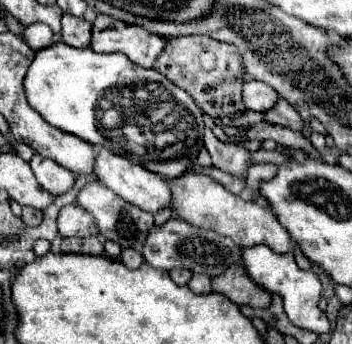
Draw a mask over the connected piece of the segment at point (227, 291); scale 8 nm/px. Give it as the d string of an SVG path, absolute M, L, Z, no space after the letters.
M241 264L229 266L223 274L215 276L211 280L211 286L215 292L225 294L229 300L233 300L239 306L251 306L251 308L267 308L271 302L271 294L257 286L245 272Z

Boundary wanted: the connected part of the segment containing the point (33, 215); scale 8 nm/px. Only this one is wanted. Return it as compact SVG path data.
M23 208L23 212L21 212L21 220L23 220L27 226L35 228L35 226L41 224L41 220L43 220L43 212L41 212L41 210L33 210L33 208Z

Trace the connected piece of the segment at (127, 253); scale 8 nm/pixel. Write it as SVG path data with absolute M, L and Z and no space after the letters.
M123 250L121 252L121 258L119 258L129 270L135 270L143 264L143 256L137 252L137 250Z

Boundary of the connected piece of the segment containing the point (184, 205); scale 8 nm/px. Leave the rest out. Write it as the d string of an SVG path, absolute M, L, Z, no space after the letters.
M183 172L181 176L165 180L165 182L171 190L169 208L173 216L179 216L179 220L191 226L201 226L201 230L215 230L217 234L231 238L241 248L265 244L279 254L285 254L291 250L293 244L287 230L279 224L279 220L269 208L263 208L257 202L241 200L237 194L231 194L223 184L215 182L209 174Z

